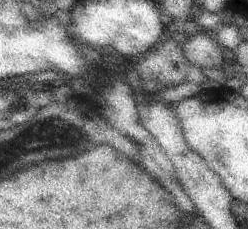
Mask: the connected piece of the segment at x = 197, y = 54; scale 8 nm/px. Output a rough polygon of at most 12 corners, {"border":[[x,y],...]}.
{"border":[[194,27],[182,44],[186,59],[200,69],[216,72],[230,65],[222,47]]}

